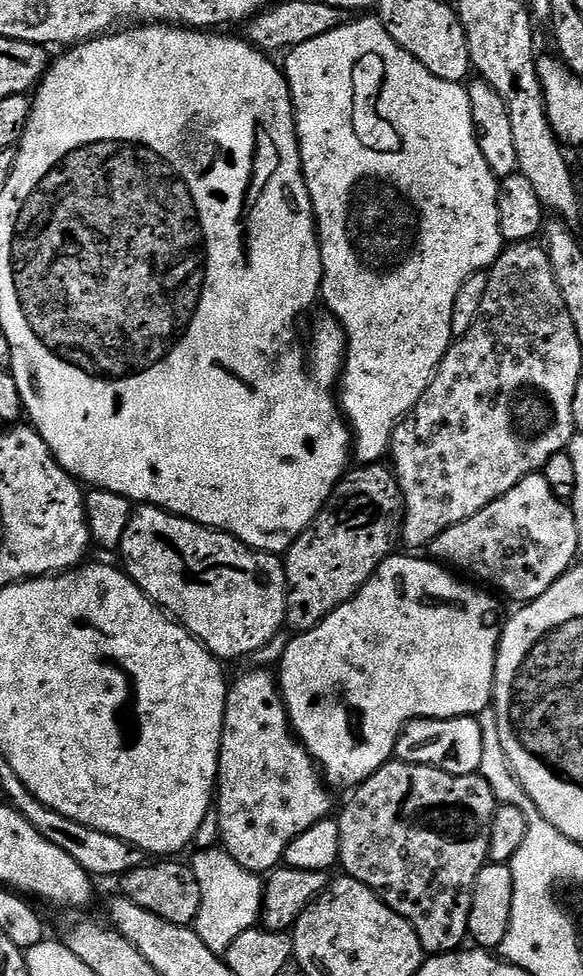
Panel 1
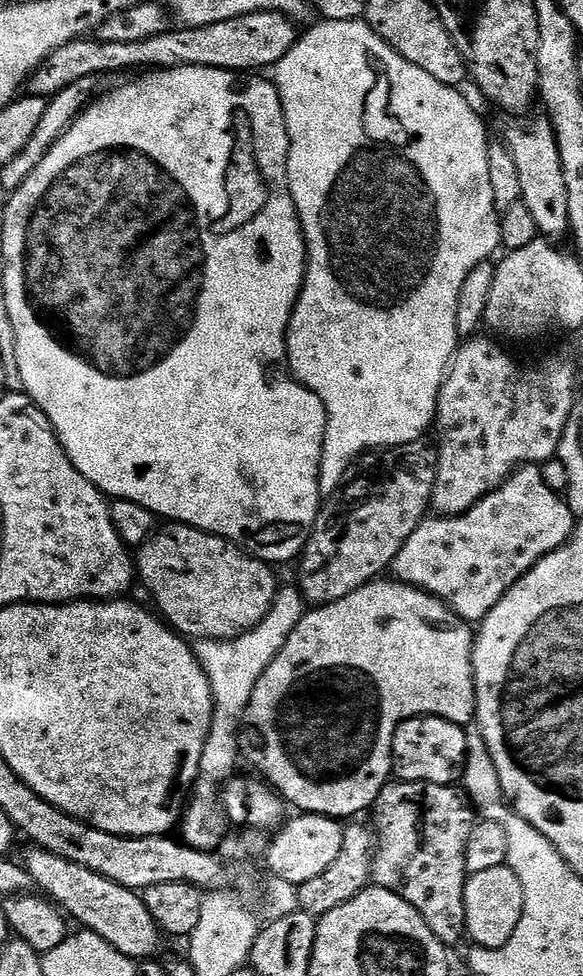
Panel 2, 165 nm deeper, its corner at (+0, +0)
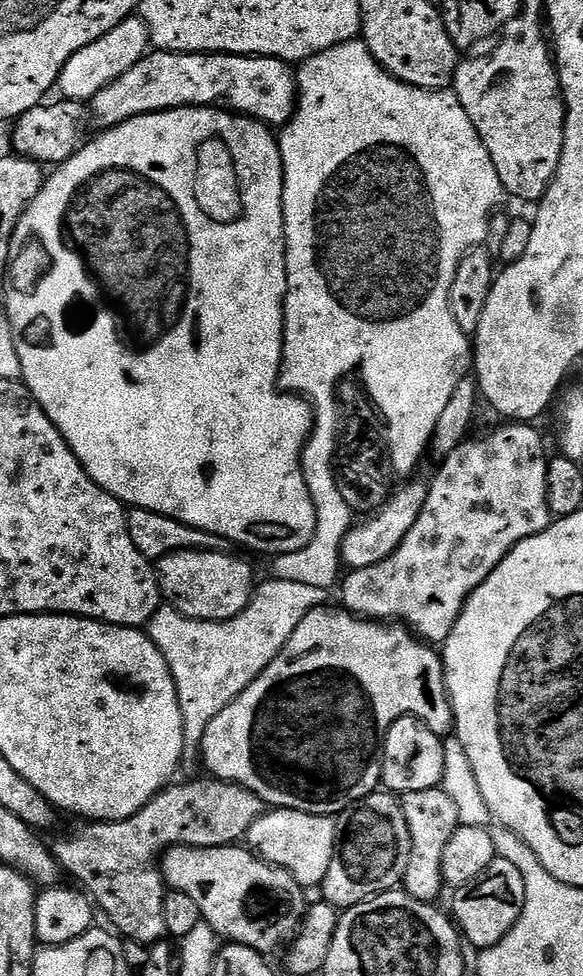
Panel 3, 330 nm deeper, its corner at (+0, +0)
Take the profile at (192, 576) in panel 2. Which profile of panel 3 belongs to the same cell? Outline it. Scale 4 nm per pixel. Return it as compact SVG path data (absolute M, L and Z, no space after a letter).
M189 550L187 552L175 552L164 556L158 562L158 579L163 599L171 607L177 608L183 616L191 620L229 620L234 618L252 600L254 591L254 579L252 580L252 568L244 560L231 556L231 551L201 552Z

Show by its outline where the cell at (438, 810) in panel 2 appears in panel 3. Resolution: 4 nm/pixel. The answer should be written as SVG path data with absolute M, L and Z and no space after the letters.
M443 787L406 792L399 797L399 801L402 814L406 814L406 826L410 826L410 860L402 881L403 891L415 900L435 901L435 896L446 888L442 874L442 854L446 854L450 838L454 838L461 826L458 806L454 806L450 794L446 794Z

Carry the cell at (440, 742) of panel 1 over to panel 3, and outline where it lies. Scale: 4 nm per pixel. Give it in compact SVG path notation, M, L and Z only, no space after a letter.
M403 716L384 733L380 779L392 794L439 788L444 783L444 740L434 735L418 718Z

